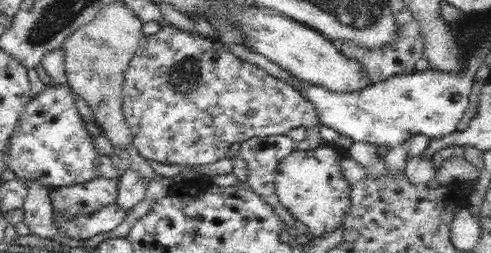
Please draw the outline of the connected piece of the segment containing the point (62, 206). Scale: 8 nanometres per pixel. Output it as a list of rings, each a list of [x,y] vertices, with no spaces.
[[[97,175],[87,183],[50,188],[56,219],[69,228],[71,221],[80,215],[93,214],[106,205],[115,204],[119,182],[119,177]]]

